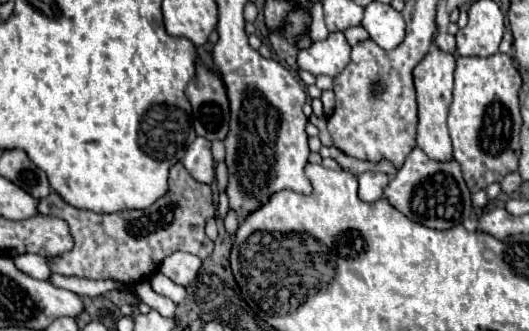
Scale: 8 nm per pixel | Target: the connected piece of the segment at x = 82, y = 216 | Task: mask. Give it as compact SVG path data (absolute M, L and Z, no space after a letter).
M182 164L170 168L168 192L152 206L144 210L126 210L116 214L96 214L78 210L66 204L54 190L50 196L38 202L38 214L62 218L74 238L74 248L66 254L48 258L52 272L64 276L78 276L90 280L118 280L124 284L138 284L158 272L162 260L178 250L208 258L212 254L212 240L204 234L206 220L216 212L212 190L206 184L198 184Z

